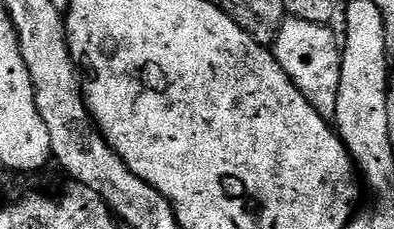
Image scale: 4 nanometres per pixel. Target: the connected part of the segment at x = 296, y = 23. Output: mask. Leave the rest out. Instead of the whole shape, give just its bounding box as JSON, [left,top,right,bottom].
[271,17,342,120]

